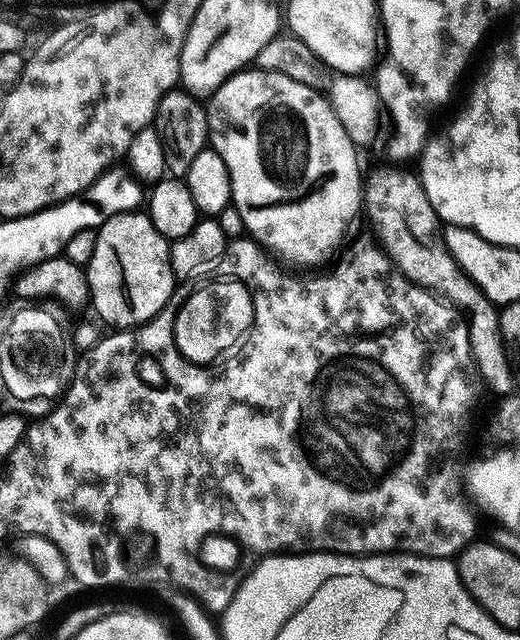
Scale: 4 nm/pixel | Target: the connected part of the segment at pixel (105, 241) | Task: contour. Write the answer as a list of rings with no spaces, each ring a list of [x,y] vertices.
[[[139,210],[134,212],[122,212],[116,216],[109,216],[104,224],[97,229],[97,250],[93,250],[93,258],[87,263],[87,265],[85,265],[85,271],[87,274],[87,285],[91,291],[89,297],[90,307],[95,307],[95,312],[100,317],[97,315],[95,316],[98,317],[104,325],[106,325],[105,323],[112,324],[110,327],[115,330],[135,330],[139,328],[140,325],[151,320],[164,306],[166,306],[166,303],[169,302],[170,295],[173,294],[177,285],[175,275],[171,269],[171,245],[169,241],[167,241],[157,229],[155,229],[151,217]]]

